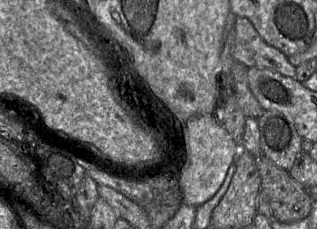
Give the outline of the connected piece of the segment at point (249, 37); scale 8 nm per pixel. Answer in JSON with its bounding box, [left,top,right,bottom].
[232,17,296,78]

